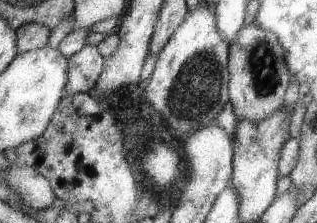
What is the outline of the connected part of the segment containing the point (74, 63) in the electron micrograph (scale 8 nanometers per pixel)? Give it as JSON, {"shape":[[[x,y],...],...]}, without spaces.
{"shape":[[[86,45],[69,58],[69,61],[68,94],[90,92],[102,76],[106,62],[98,46]]]}

